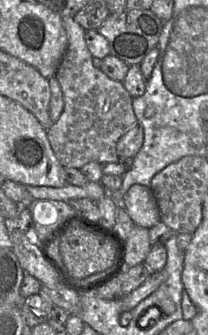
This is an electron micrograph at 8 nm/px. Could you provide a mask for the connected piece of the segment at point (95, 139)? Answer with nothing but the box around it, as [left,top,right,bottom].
[47,16,139,169]

